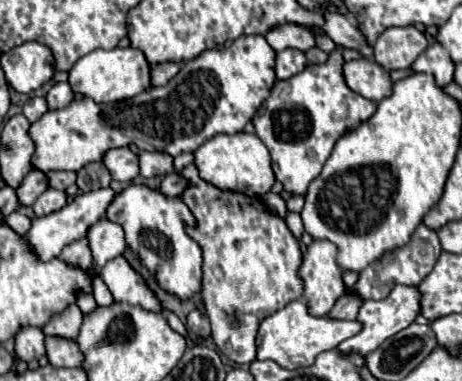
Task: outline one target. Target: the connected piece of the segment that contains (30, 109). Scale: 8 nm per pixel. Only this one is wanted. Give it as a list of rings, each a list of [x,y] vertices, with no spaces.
[[[36,96],[36,98],[32,98],[32,100],[26,102],[26,106],[24,106],[24,116],[26,116],[30,122],[36,122],[46,110],[48,110],[48,108],[46,108],[46,100]]]

